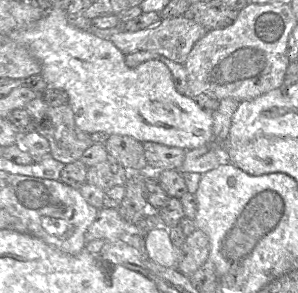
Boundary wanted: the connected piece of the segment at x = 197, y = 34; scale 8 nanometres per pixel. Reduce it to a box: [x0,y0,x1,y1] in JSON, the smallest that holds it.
[109,16,207,65]

